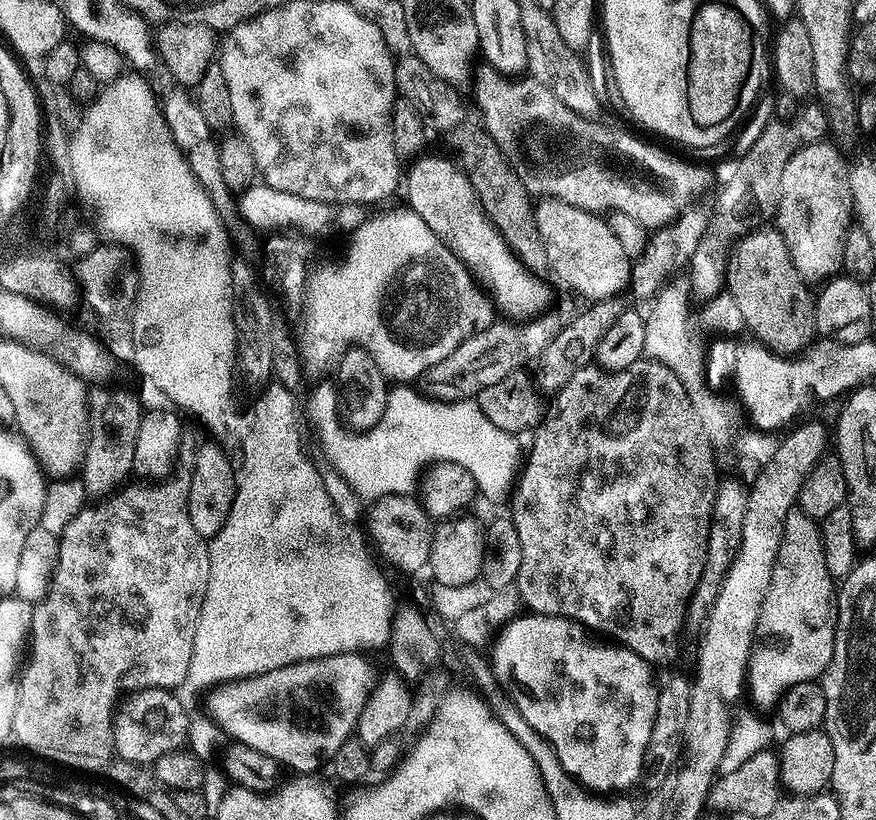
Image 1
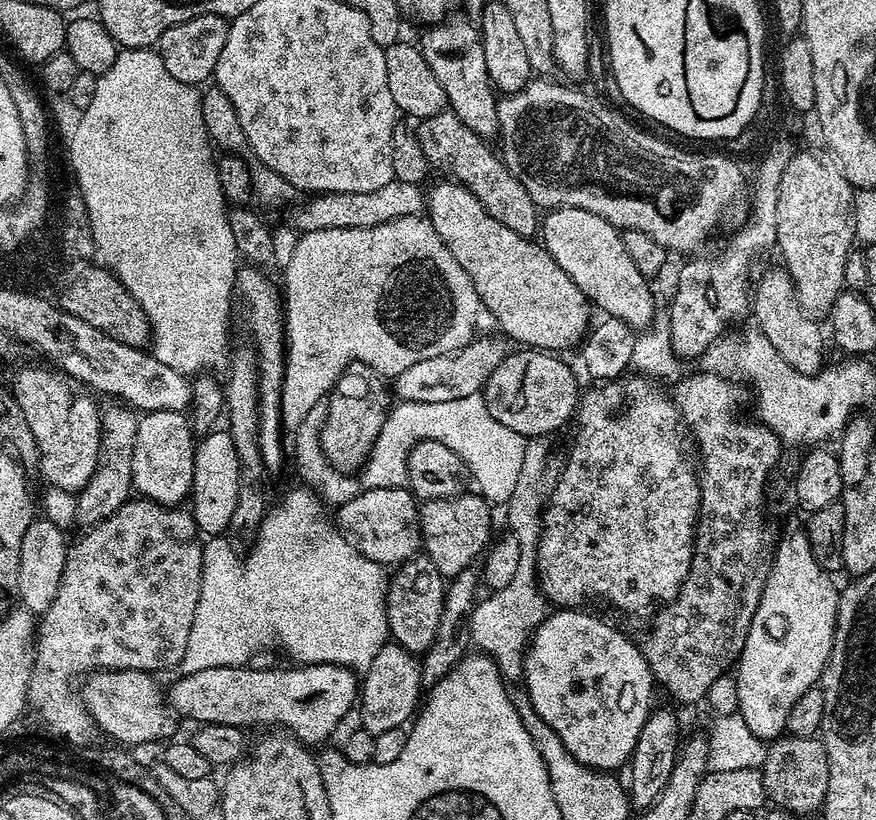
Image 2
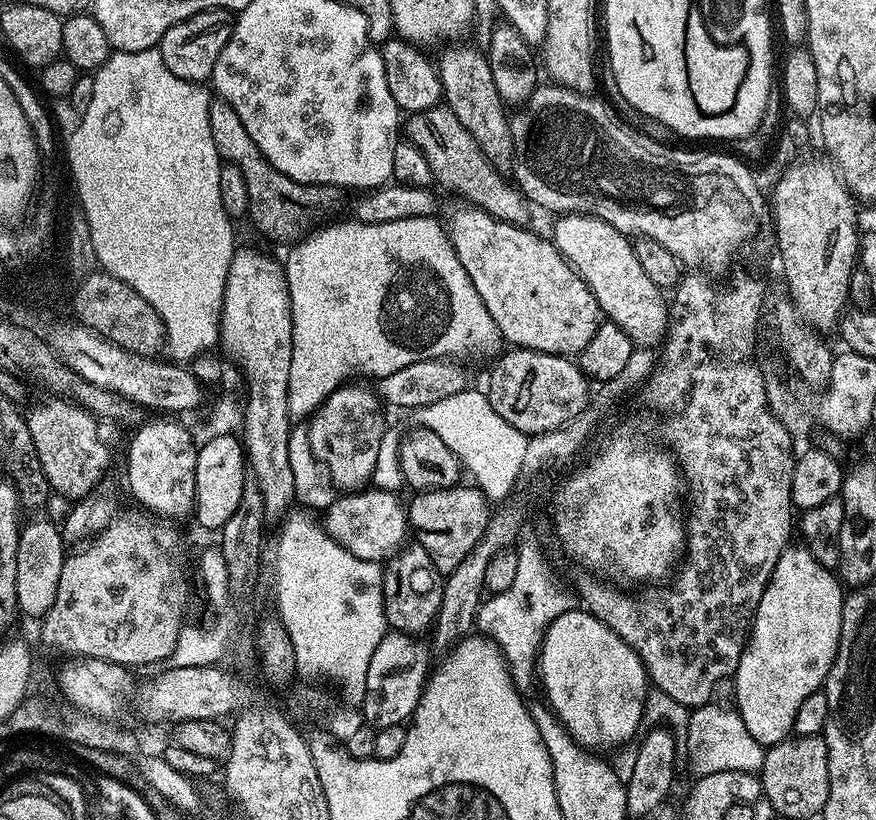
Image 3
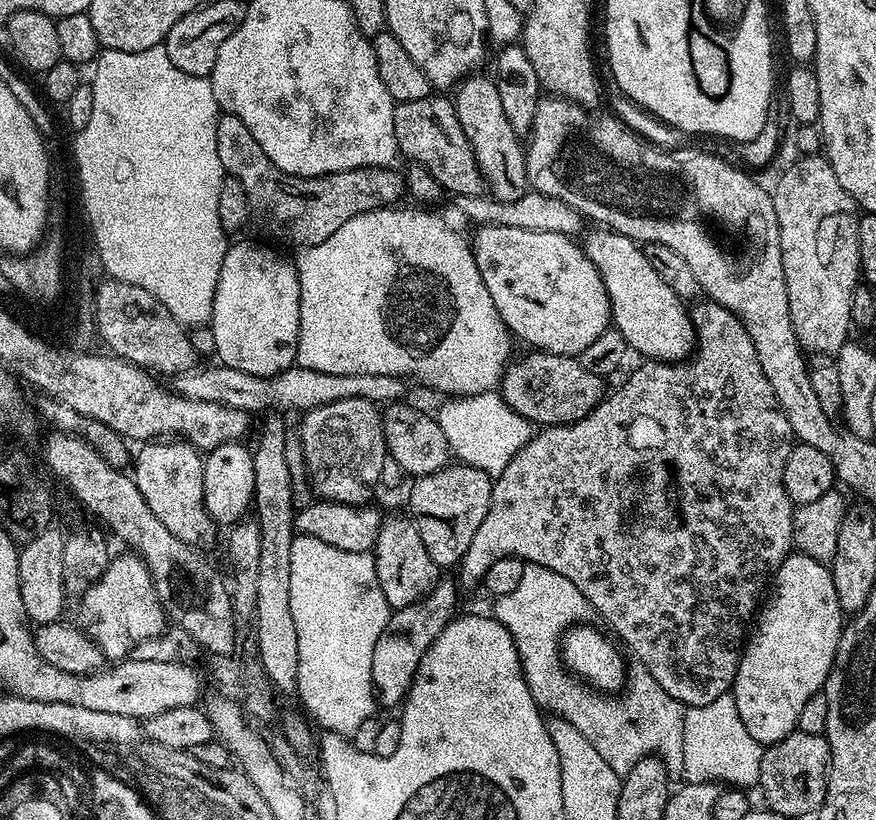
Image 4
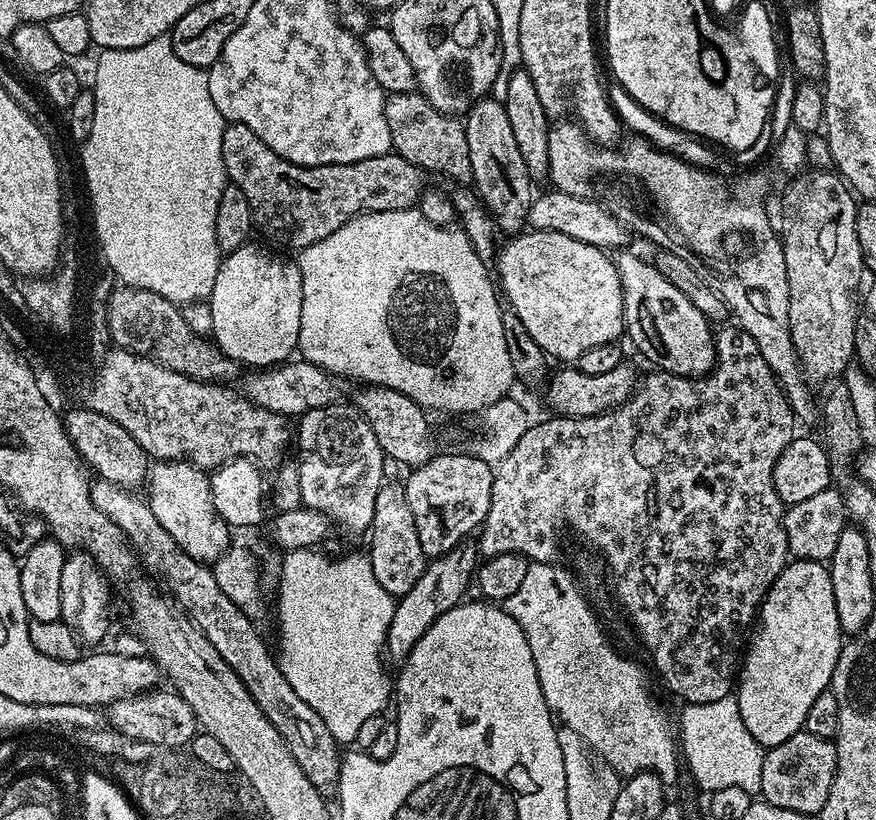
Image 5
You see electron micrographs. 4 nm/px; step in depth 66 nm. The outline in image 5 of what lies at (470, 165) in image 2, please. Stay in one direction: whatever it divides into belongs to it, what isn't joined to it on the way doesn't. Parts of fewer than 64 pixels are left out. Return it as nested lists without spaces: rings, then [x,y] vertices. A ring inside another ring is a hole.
[[[419,91],[394,93],[384,101],[386,126],[390,126],[392,151],[418,166],[425,174],[437,172],[457,185],[472,184],[470,146],[466,143],[466,130],[457,117],[439,112]]]

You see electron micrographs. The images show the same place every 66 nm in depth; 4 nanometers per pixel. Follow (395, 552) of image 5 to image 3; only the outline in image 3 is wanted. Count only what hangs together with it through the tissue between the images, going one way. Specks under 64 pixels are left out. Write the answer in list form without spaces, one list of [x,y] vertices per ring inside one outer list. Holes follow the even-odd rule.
[[[405,543],[383,565],[382,571],[384,573],[384,617],[387,619],[392,616],[393,629],[400,624],[395,631],[405,632],[408,628],[417,628],[420,633],[423,633],[420,624],[431,625],[442,606],[445,582],[445,577],[434,566],[434,562],[430,562],[430,554],[426,554],[426,550],[418,543]]]

